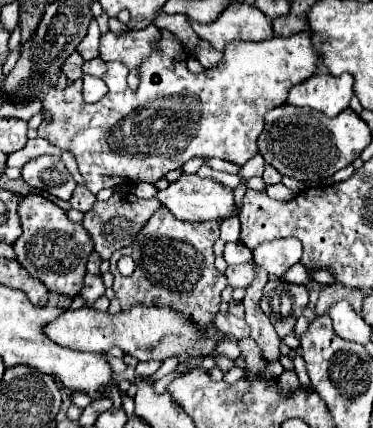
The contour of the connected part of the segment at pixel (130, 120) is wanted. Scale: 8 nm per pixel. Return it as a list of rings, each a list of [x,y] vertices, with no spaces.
[[[162,29],[162,41],[160,41],[160,53],[156,55],[150,55],[142,67],[140,67],[140,85],[136,89],[130,89],[128,83],[126,83],[126,75],[128,75],[128,69],[118,63],[118,61],[102,61],[98,57],[90,59],[84,63],[84,73],[86,75],[96,75],[100,79],[106,81],[108,85],[108,95],[102,97],[98,103],[86,103],[82,99],[82,79],[76,79],[72,85],[68,85],[64,91],[54,91],[50,89],[42,101],[42,113],[48,115],[48,121],[44,119],[42,125],[38,127],[38,135],[48,139],[52,145],[60,147],[62,151],[68,149],[74,153],[76,161],[78,161],[78,169],[86,181],[86,187],[96,195],[98,191],[102,189],[110,189],[110,187],[116,187],[116,185],[122,185],[122,183],[156,183],[158,179],[162,179],[168,171],[172,169],[180,169],[188,159],[192,157],[220,157],[220,159],[226,159],[226,161],[232,161],[232,163],[238,163],[238,165],[244,165],[250,157],[254,157],[258,153],[256,149],[256,141],[258,141],[258,135],[262,133],[262,127],[264,127],[264,115],[266,111],[286,103],[286,97],[288,97],[288,91],[290,87],[302,83],[304,79],[308,79],[310,75],[316,73],[316,67],[318,67],[318,61],[322,61],[322,57],[318,55],[318,49],[312,45],[312,39],[310,39],[310,33],[308,31],[300,31],[298,35],[290,35],[290,37],[272,37],[272,39],[266,39],[266,41],[232,41],[226,45],[226,51],[224,51],[224,61],[220,65],[216,65],[216,69],[208,69],[200,75],[192,75],[188,69],[186,69],[187,53],[182,49],[182,45],[174,39],[174,35],[170,35],[166,29]]]

